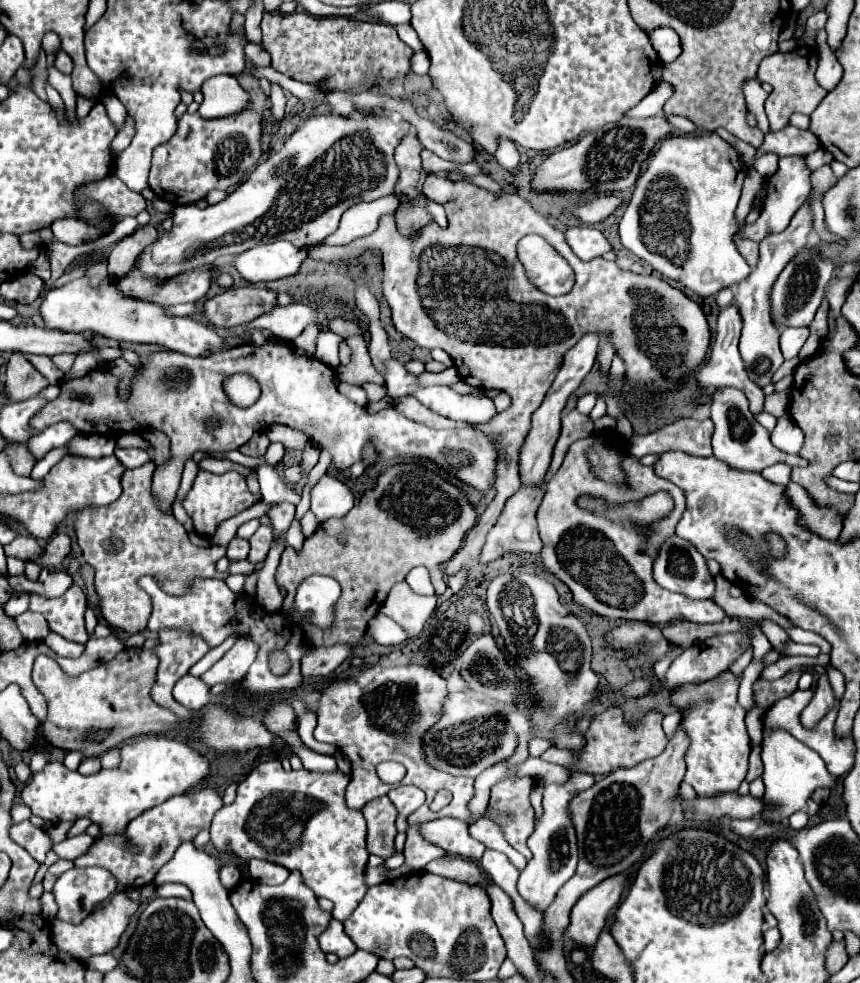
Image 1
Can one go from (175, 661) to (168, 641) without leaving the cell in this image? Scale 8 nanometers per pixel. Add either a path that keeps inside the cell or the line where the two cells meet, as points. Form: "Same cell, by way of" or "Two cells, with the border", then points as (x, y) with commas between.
Same cell, by way of (182, 648)

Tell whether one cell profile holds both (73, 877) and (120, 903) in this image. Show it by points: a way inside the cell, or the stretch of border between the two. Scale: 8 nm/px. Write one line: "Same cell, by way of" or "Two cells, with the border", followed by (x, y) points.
Two cells, with the border (56, 918), (68, 921), (69, 923), (81, 923), (99, 905), (104, 905), (108, 902), (114, 893)

